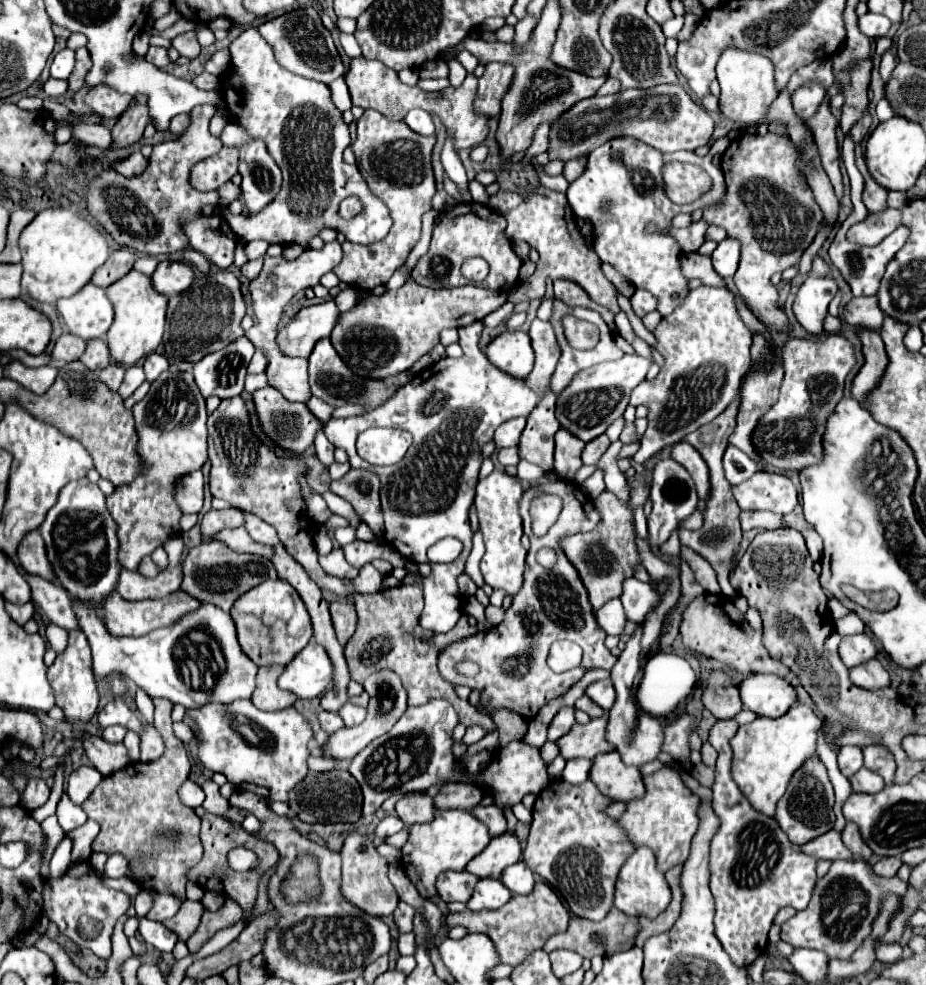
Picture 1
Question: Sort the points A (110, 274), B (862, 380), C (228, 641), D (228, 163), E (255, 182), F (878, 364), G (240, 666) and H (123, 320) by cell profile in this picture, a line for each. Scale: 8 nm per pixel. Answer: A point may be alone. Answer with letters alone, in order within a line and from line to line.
A
B F
C G
D
E
H

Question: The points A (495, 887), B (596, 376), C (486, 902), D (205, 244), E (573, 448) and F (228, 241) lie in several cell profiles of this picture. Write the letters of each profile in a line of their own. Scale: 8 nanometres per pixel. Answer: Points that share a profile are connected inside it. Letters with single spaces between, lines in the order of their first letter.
A C
B
D F
E

